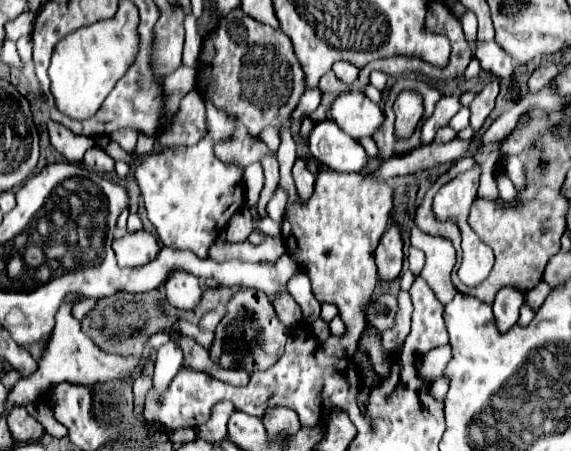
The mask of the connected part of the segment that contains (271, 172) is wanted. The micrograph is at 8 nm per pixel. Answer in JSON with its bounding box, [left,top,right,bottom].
[256,156,278,220]

